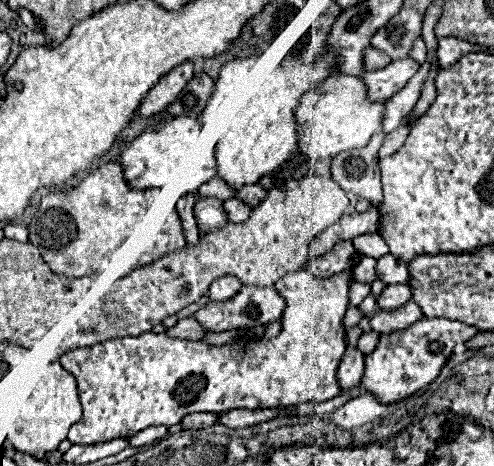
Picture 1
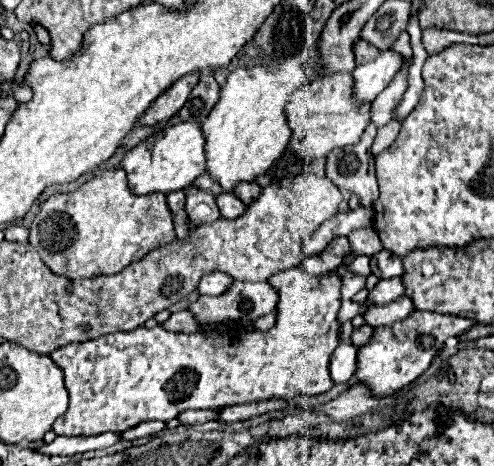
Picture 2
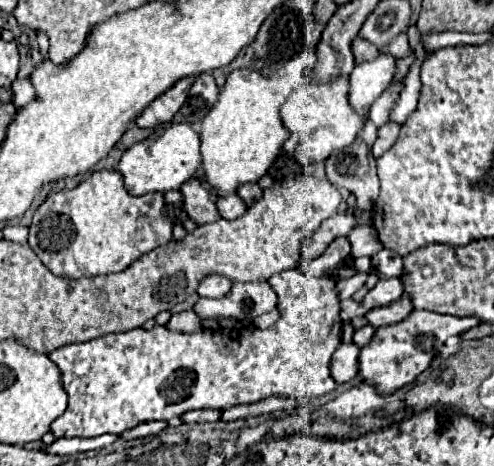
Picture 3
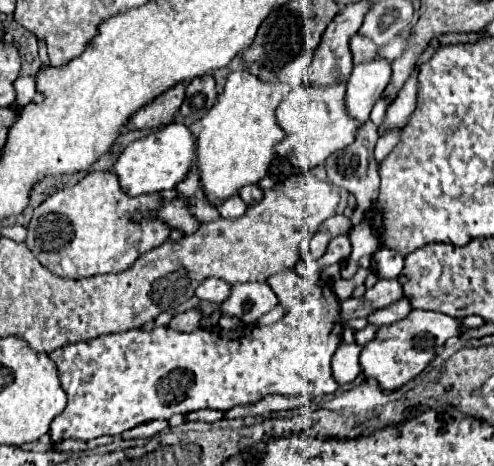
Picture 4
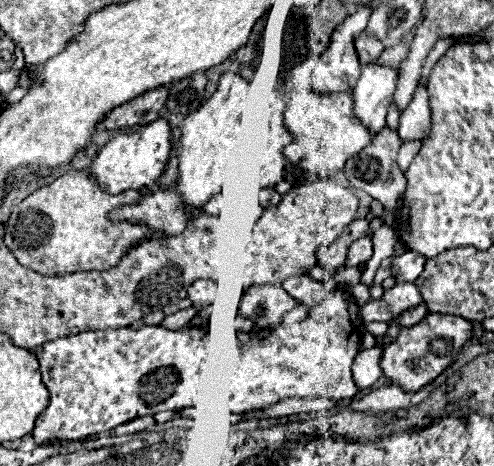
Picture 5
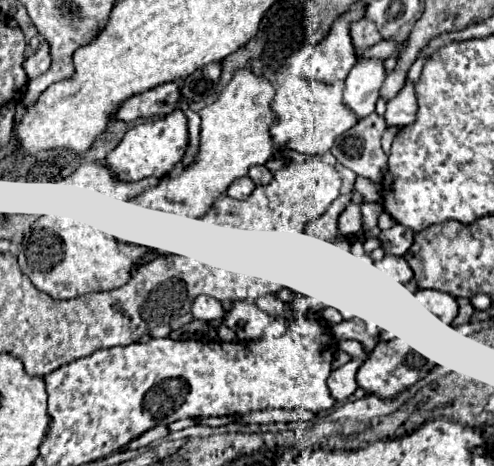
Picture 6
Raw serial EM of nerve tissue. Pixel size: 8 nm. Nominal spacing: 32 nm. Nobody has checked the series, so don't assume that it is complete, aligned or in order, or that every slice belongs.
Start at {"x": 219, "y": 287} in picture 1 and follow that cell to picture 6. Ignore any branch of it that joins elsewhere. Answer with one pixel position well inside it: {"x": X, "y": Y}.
{"x": 206, "y": 309}

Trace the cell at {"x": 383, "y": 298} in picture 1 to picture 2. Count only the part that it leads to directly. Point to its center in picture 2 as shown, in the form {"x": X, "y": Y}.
{"x": 387, "y": 292}

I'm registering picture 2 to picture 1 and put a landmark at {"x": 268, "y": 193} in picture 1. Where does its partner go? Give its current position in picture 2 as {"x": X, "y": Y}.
{"x": 263, "y": 189}

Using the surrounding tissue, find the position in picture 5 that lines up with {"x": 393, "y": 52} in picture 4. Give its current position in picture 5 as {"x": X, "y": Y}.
{"x": 400, "y": 53}

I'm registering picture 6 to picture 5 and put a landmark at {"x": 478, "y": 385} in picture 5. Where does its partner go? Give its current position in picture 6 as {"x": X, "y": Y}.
{"x": 453, "y": 394}

